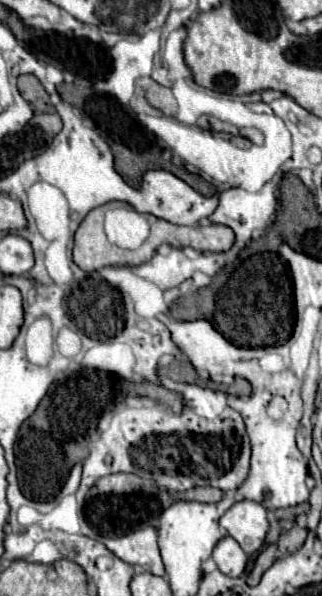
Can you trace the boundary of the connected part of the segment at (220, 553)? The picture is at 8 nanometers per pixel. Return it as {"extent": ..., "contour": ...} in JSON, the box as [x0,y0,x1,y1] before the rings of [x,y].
{"extent":[213,537,247,577],"contour":[[[223,537],[213,549],[213,561],[219,571],[229,577],[239,577],[247,565],[247,555],[233,537]]]}

